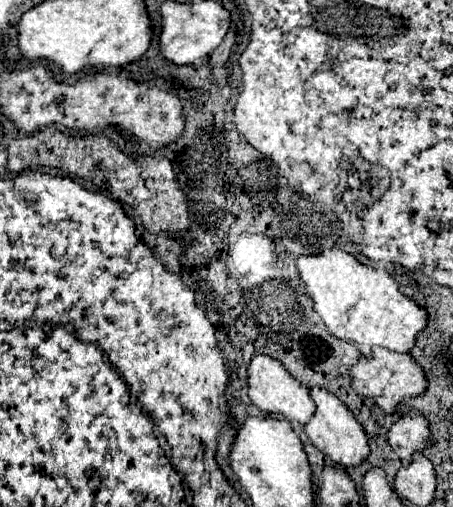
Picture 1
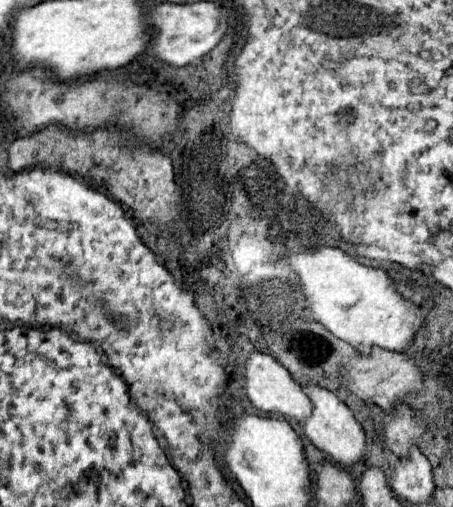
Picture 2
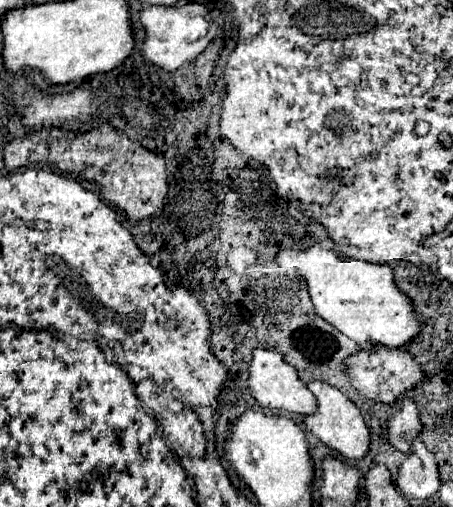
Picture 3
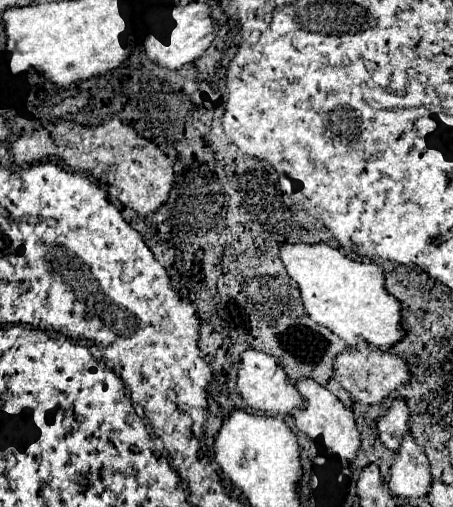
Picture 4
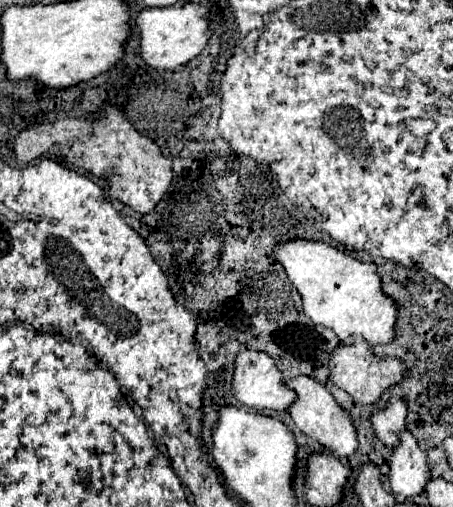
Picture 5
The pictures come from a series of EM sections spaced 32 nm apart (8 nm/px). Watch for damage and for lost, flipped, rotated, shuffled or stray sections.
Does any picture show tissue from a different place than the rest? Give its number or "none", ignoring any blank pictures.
none

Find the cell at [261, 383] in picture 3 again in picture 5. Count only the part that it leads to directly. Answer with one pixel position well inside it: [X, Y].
[257, 383]

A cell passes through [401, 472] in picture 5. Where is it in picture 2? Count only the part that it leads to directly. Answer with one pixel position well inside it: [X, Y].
[412, 480]

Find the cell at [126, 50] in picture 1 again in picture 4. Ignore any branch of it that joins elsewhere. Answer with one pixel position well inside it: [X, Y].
[70, 41]

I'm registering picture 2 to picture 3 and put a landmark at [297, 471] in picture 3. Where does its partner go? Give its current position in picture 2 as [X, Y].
[290, 473]

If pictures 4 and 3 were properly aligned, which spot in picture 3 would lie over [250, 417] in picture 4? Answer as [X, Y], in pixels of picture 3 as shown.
[257, 415]

